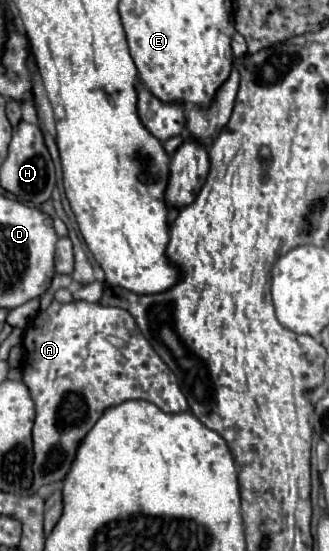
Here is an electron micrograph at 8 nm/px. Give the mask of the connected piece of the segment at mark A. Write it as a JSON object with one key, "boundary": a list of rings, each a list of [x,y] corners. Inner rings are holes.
{"boundary":[[[53,300],[47,310],[39,312],[27,324],[23,346],[27,350],[23,382],[27,384],[31,398],[37,406],[37,416],[33,424],[35,460],[33,460],[33,484],[29,488],[31,492],[39,490],[45,484],[65,480],[75,460],[75,452],[79,444],[83,442],[87,432],[95,426],[95,422],[103,416],[107,408],[123,404],[127,400],[147,400],[169,414],[189,410],[187,398],[183,396],[175,374],[159,358],[159,354],[153,350],[149,340],[141,334],[139,326],[135,324],[135,318],[123,308],[103,306],[99,302],[83,302],[83,300],[67,302],[67,304]],[[113,336],[125,342],[125,346],[115,346],[111,342]]]}

